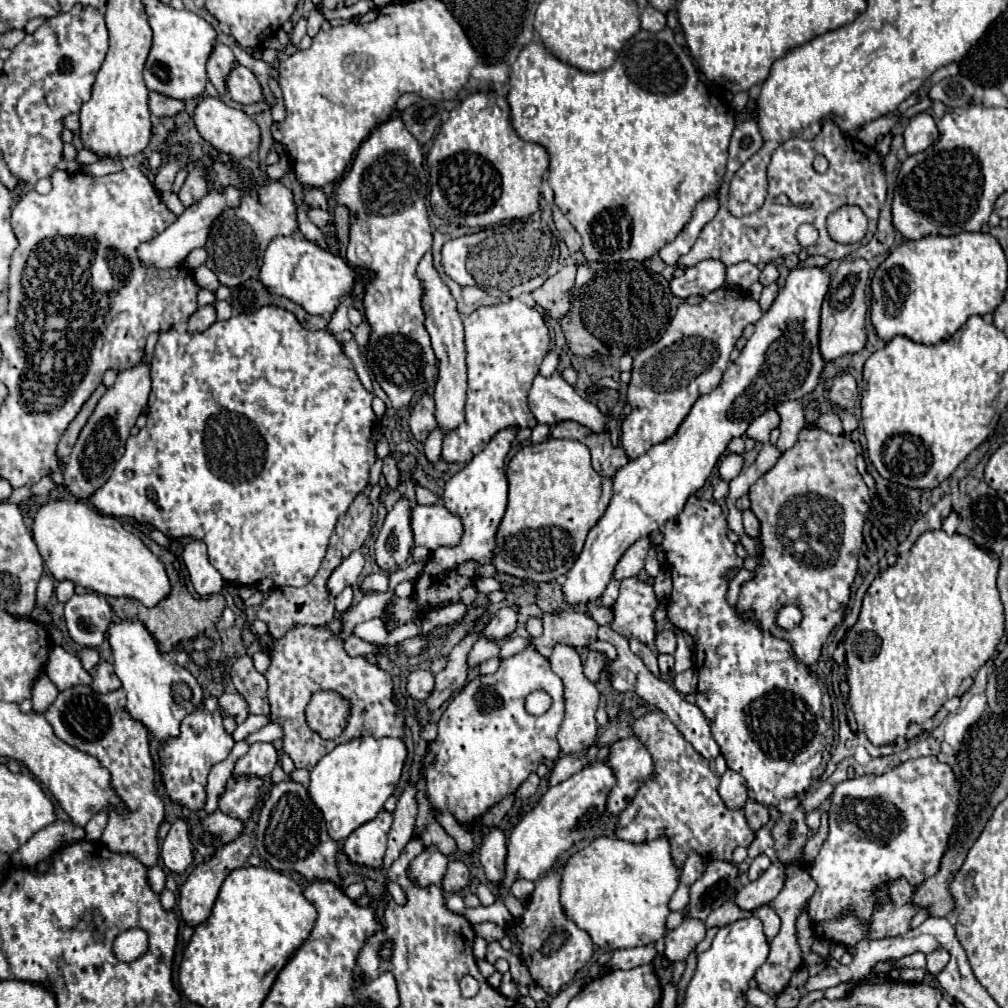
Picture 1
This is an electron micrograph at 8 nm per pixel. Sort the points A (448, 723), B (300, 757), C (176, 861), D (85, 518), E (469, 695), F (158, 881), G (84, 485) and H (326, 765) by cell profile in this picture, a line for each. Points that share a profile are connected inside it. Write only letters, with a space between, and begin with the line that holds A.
A E
B
C
D
F
G
H

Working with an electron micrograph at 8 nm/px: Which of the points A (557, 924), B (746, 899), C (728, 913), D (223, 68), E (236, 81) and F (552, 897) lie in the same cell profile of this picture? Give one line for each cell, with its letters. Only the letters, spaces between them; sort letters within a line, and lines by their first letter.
A F
B
C
D
E

